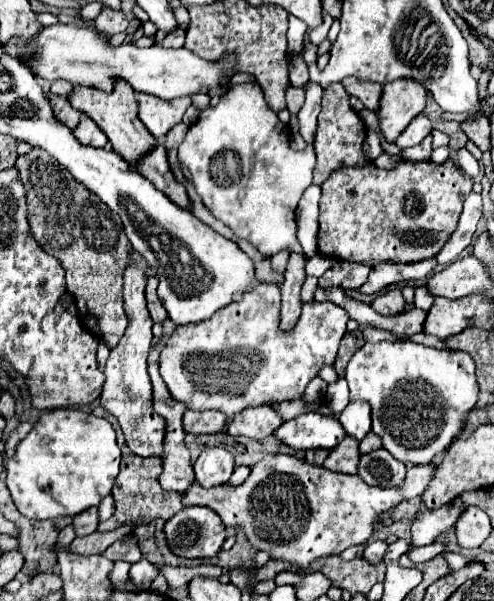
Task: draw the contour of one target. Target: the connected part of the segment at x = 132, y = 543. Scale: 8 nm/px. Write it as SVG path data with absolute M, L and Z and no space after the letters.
M130 532L121 540L113 543L102 555L113 562L126 561L130 564L140 561L143 557L139 549L138 538L134 532Z

